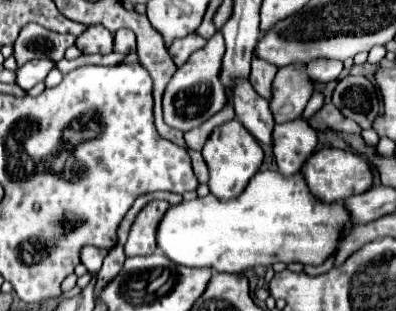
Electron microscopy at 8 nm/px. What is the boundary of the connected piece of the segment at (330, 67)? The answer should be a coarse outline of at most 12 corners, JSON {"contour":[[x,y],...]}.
{"contour":[[315,59],[307,65],[317,83],[337,81],[343,63]]}

